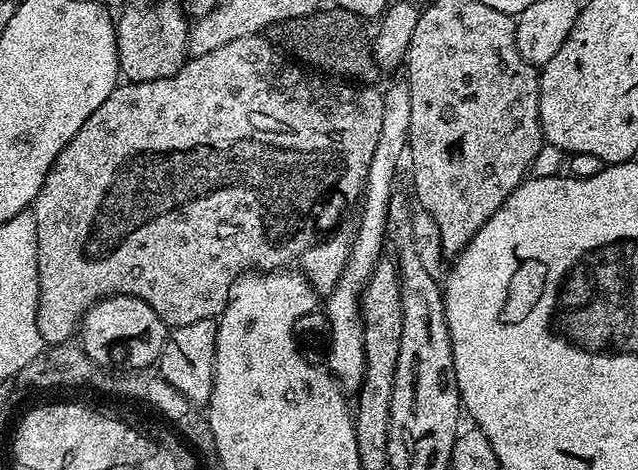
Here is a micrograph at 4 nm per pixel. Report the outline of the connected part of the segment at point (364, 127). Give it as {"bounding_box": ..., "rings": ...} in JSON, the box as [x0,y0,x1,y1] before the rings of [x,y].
{"bounding_box":[33,33,382,343],"rings":[[[262,33],[229,40],[229,44],[221,44],[221,48],[205,52],[205,56],[191,58],[168,78],[148,82],[128,81],[116,86],[106,100],[101,100],[101,108],[97,108],[93,116],[81,124],[81,132],[77,132],[77,136],[61,148],[33,203],[39,269],[37,328],[44,343],[70,343],[76,337],[87,309],[100,298],[112,298],[115,294],[128,294],[145,300],[145,304],[149,304],[149,308],[153,308],[153,312],[157,312],[169,328],[197,324],[197,320],[218,319],[231,299],[232,286],[245,272],[282,270],[298,263],[305,251],[316,242],[324,241],[340,225],[339,217],[343,209],[360,201],[363,185],[367,183],[369,163],[381,136],[382,111],[382,89],[371,84],[348,84],[343,80],[320,76],[296,64]]]}

